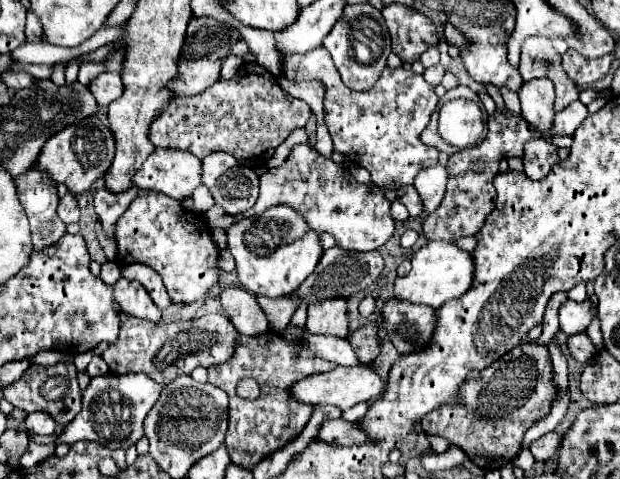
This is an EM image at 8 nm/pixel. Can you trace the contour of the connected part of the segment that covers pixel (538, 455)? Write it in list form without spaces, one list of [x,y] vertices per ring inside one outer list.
[[[549,432],[549,434],[541,436],[539,440],[535,440],[535,442],[529,446],[529,450],[531,450],[531,454],[535,456],[535,460],[547,462],[547,460],[551,460],[553,454],[557,452],[559,442],[561,442],[561,436],[555,434],[555,432]]]

